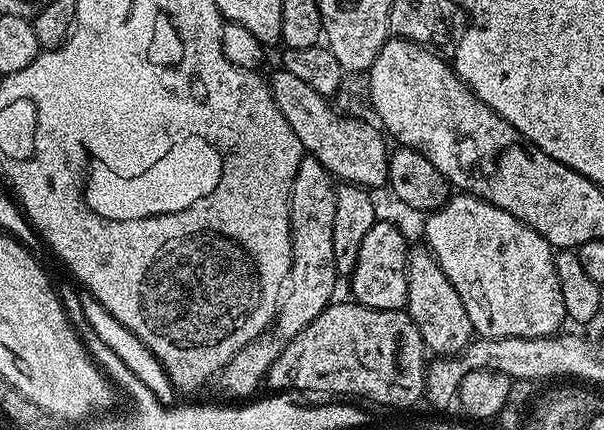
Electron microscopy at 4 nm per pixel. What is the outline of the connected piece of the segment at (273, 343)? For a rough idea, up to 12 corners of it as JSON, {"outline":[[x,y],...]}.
{"outline":[[304,157],[291,186],[291,254],[269,333],[219,372],[250,400],[285,345],[336,298],[337,183]]}

